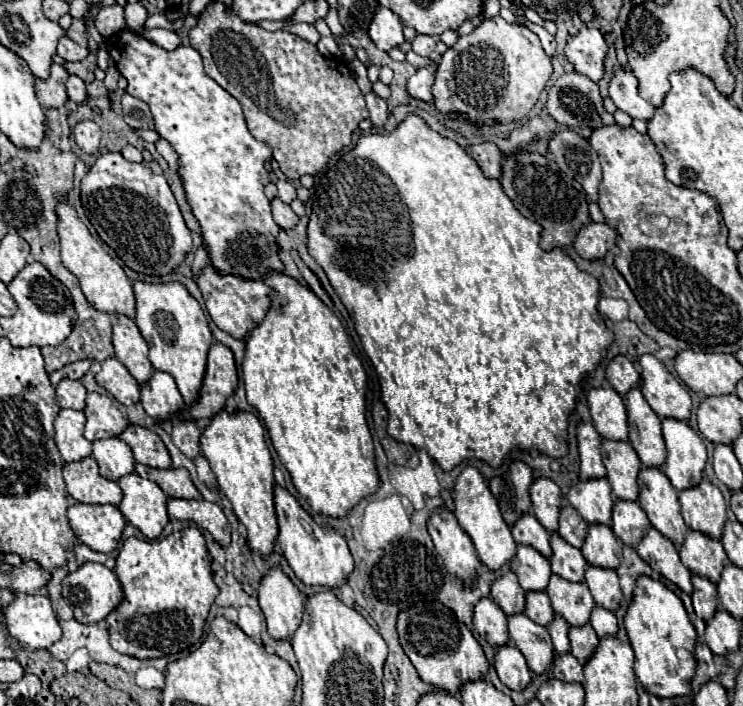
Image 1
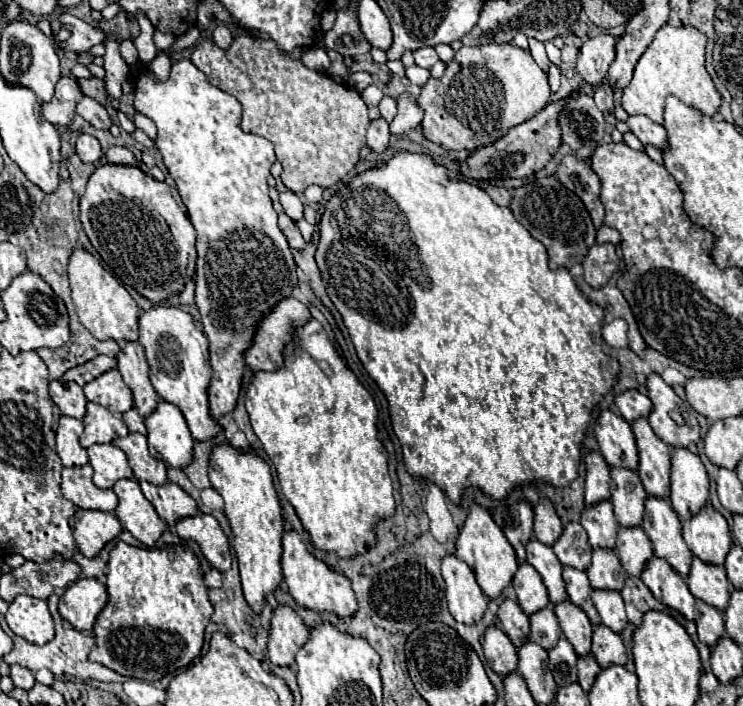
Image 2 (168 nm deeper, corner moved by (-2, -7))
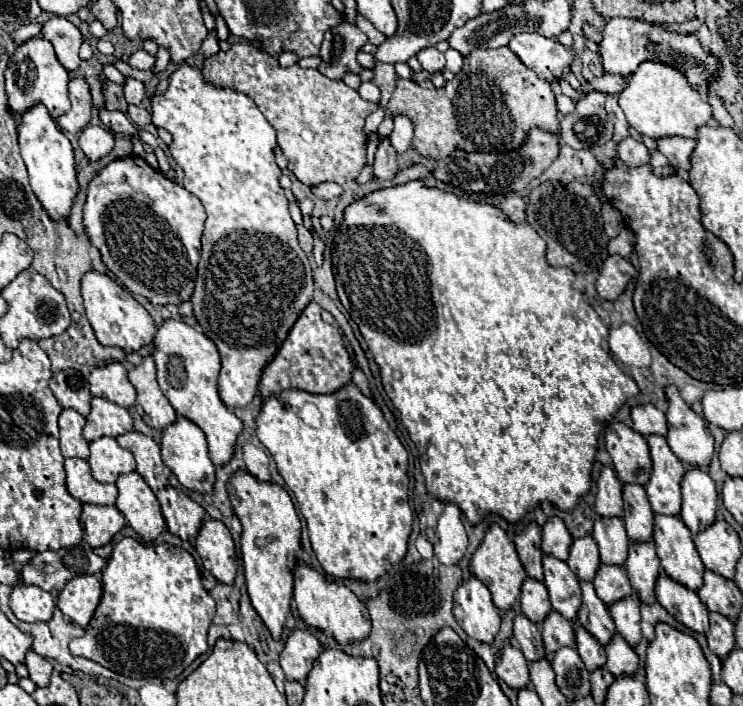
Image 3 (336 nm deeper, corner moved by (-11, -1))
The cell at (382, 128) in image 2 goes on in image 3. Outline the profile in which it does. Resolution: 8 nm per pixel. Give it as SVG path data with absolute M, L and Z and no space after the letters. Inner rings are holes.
M383 137L377 145L377 153L375 153L375 177L379 179L391 179L397 171L397 153L395 149L391 149L391 141L389 137Z

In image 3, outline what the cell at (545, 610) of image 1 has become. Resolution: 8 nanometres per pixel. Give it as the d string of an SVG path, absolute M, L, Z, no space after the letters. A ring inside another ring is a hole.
M551 611L545 621L541 623L543 643L549 653L555 653L561 647L573 647L575 645L575 633L571 627L571 621L565 617L559 617L559 613Z

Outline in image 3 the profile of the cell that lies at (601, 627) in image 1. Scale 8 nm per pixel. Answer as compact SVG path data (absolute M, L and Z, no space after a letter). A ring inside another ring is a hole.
M615 633L611 637L611 641L605 647L605 653L607 653L607 669L615 677L619 677L623 673L633 675L639 669L639 657L637 657L635 649L631 645L627 645L627 641L619 633Z

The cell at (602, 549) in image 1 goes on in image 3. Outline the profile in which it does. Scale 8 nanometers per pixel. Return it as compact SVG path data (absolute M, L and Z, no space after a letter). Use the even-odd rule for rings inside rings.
M601 563L599 565L599 571L593 579L593 585L595 585L595 591L599 595L599 599L605 603L605 605L611 605L627 595L631 595L633 587L629 583L629 577L627 577L627 569L623 565L607 565L607 563Z

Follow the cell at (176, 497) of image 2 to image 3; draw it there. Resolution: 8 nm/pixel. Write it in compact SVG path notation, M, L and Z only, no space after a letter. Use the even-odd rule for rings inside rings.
M163 487L155 491L163 517L167 521L167 529L173 535L179 535L181 539L195 539L203 519L205 519L205 509L195 503L183 489L177 487Z

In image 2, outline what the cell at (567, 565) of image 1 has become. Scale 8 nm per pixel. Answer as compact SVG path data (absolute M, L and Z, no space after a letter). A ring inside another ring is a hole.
M564 567L562 575L564 575L564 581L566 581L566 591L568 591L570 603L580 607L588 615L592 627L598 627L600 625L600 615L598 615L598 611L592 603L592 597L590 597L592 587L590 587L590 581L588 581L586 573L574 571L572 567Z

